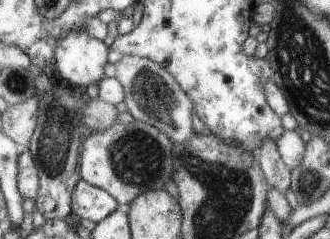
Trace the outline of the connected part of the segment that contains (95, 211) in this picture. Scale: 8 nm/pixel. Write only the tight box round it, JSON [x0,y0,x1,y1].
[73,180,118,223]

